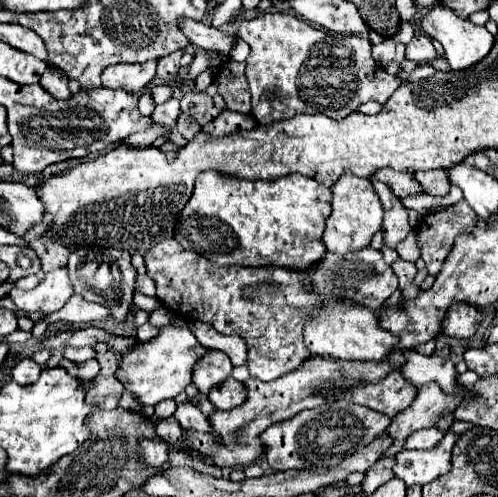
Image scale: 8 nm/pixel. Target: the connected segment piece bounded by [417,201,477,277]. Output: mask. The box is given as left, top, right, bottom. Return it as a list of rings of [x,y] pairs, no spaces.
[[[465,201],[423,217],[417,227],[417,245],[429,275],[439,275],[457,235],[471,233],[475,229],[475,217],[475,211]]]

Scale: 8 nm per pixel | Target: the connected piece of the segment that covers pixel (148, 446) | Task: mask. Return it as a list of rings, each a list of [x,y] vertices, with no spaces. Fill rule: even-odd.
[[[143,441],[141,457],[147,465],[161,467],[167,461],[167,443],[165,441]]]

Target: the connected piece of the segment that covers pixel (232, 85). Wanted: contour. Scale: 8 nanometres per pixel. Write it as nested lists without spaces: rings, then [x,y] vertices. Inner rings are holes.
[[[225,61],[225,65],[221,67],[219,75],[213,81],[219,87],[219,95],[225,99],[227,109],[239,113],[251,111],[249,85],[245,79],[245,63]]]

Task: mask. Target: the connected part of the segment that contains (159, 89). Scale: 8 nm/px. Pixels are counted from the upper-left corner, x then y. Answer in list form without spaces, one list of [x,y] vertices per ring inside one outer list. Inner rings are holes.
[[[157,85],[151,89],[151,97],[153,97],[153,103],[159,105],[159,103],[165,103],[167,99],[171,99],[171,87],[167,85]]]

